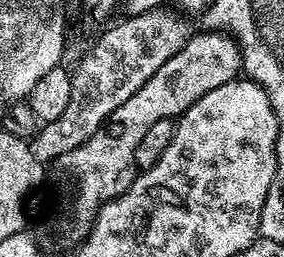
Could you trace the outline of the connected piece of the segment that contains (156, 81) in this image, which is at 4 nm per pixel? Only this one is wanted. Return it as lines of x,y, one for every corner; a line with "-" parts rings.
206,30
201,33
191,33
184,48
160,64
148,82
134,96
124,100
116,112
112,112
112,116
106,119
104,128
84,140
80,148
72,148
72,152
64,152
64,156
49,163
50,198
54,201
56,220
66,220
72,228
78,228
76,232
64,232
67,239
85,238
99,208
113,198
118,198
134,183
136,144
140,144
144,132
148,132
156,120
173,119
200,96
212,92
212,88
220,88
220,84
228,84
239,77
242,53
238,43
225,32

